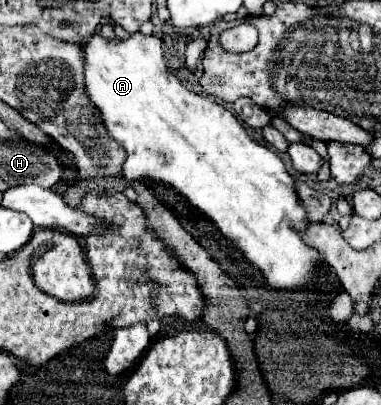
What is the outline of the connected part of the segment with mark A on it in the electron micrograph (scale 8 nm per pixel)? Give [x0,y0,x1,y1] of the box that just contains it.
[79,30,335,290]

